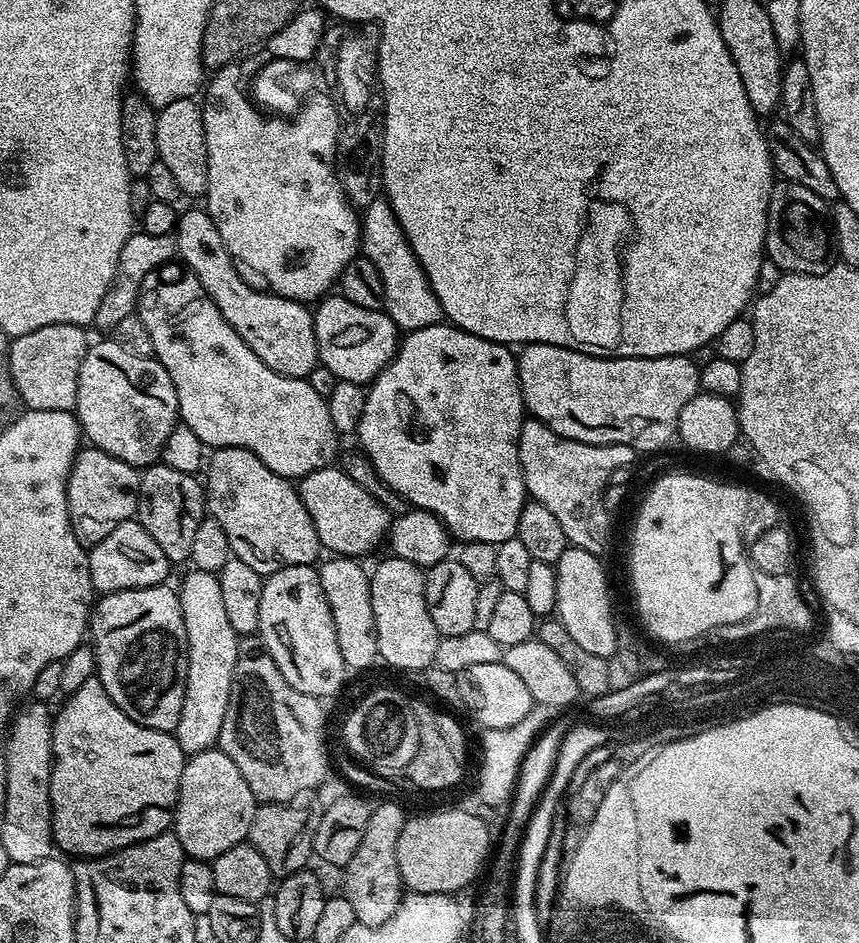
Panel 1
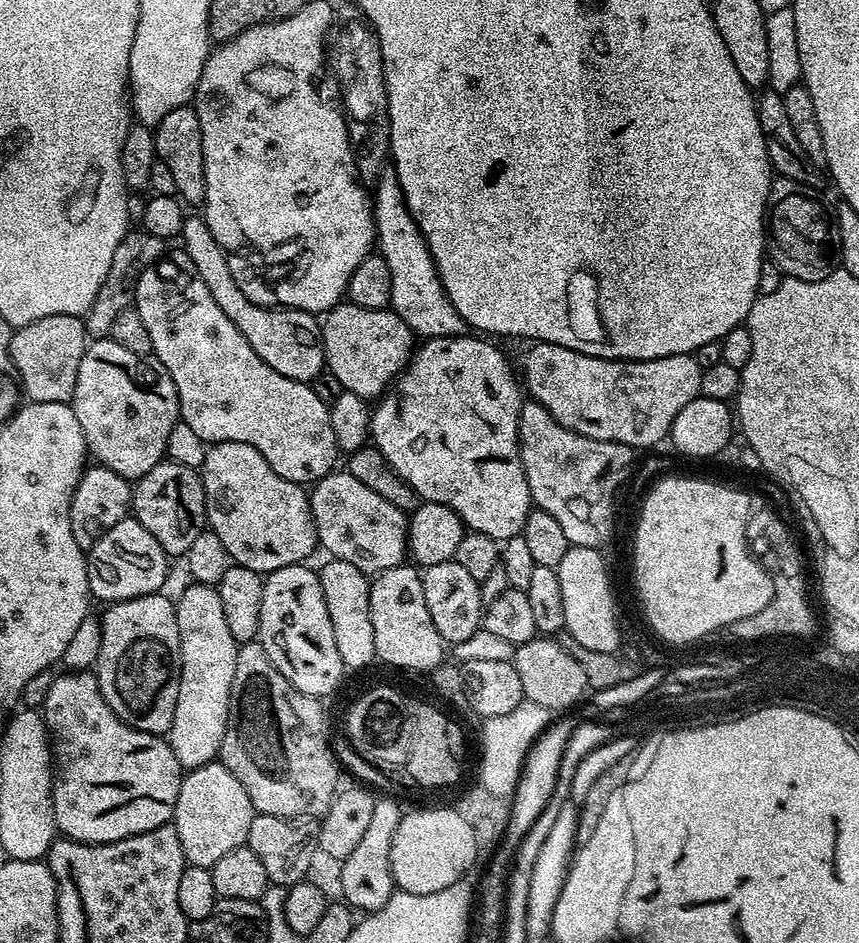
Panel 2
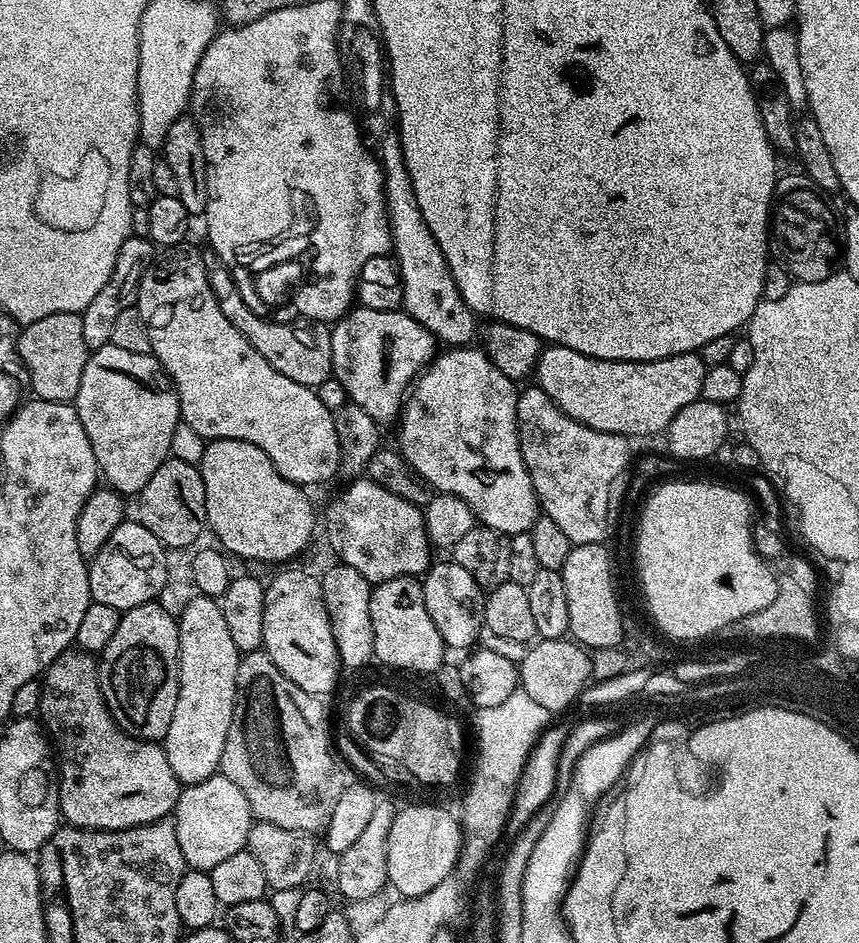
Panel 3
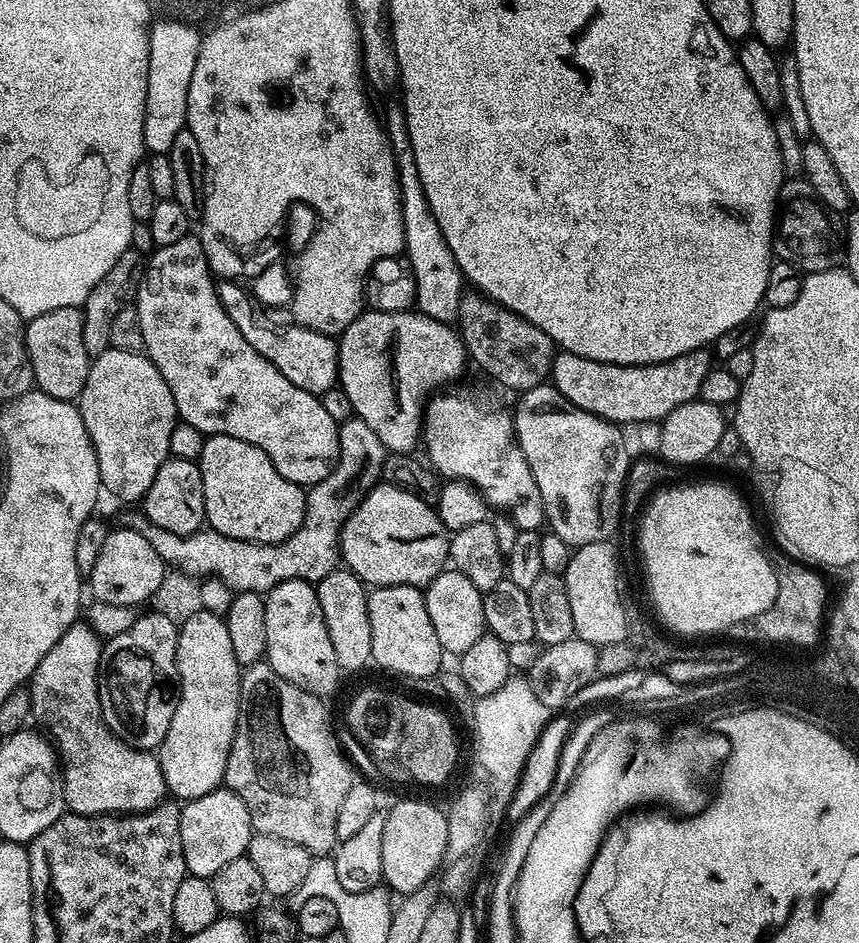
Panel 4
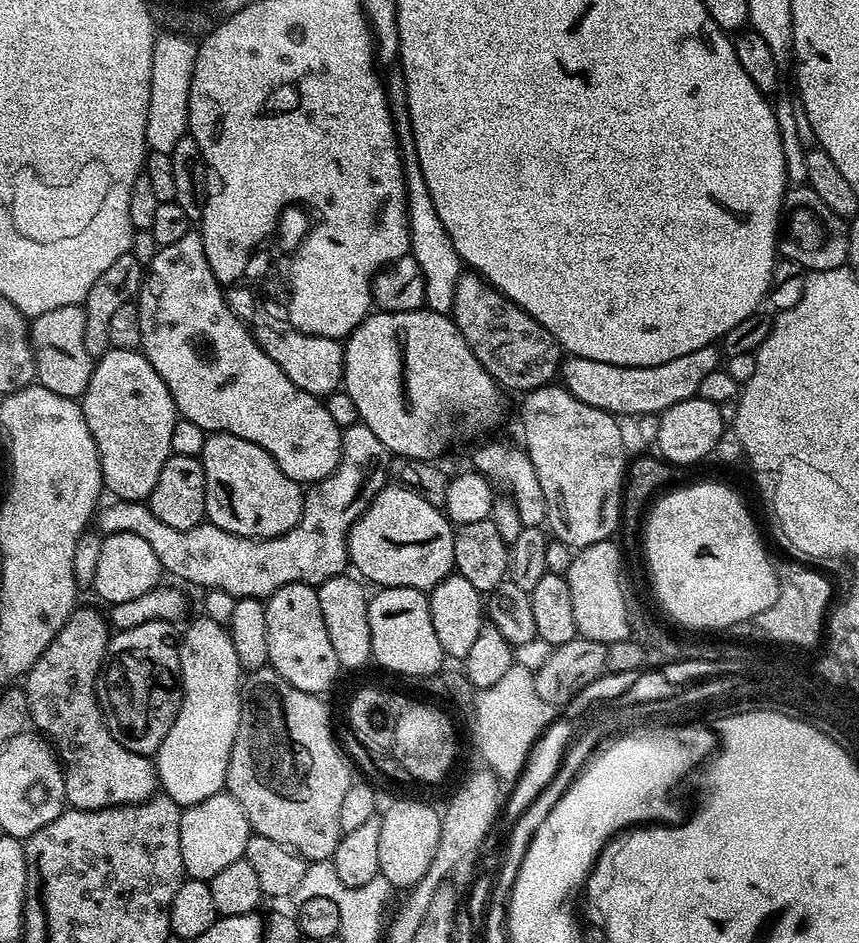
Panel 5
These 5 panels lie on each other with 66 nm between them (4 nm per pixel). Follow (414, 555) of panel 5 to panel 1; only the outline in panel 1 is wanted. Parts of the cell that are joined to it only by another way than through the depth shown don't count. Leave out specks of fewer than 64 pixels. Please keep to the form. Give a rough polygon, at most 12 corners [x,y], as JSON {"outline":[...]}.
{"outline":[[339,466],[298,491],[321,549],[364,558],[390,514]]}

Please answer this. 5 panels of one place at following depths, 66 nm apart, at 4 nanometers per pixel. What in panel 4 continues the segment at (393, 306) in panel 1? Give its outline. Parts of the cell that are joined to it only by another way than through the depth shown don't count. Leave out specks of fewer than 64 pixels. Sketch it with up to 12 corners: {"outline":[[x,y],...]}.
{"outline":[[403,103],[382,127],[396,163],[415,307],[460,319],[466,281],[418,178]]}

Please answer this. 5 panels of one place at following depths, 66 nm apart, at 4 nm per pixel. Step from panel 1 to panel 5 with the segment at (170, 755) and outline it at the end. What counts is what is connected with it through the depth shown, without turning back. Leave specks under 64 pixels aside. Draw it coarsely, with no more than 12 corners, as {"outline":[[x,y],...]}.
{"outline":[[77,607],[26,677],[31,723],[65,801],[140,804],[155,763],[112,737],[96,701],[105,613]]}

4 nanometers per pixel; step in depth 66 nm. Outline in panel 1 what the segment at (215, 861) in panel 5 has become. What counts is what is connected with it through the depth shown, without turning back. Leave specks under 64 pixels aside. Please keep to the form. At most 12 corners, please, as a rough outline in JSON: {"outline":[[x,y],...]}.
{"outline":[[219,747],[184,762],[174,831],[211,862],[245,843],[258,801]]}

